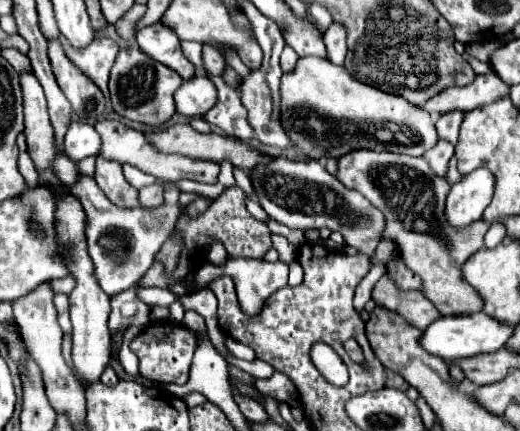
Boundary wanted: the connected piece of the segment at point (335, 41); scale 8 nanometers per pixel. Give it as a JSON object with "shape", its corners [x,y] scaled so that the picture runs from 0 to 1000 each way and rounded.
{"shape":[[[640,51],[629,74],[625,74],[625,107],[629,107],[629,125],[633,125],[633,144],[656,153],[660,139],[663,139],[663,125],[667,125],[667,102],[663,102],[663,88],[667,88],[667,70],[660,56],[652,51]]]}

